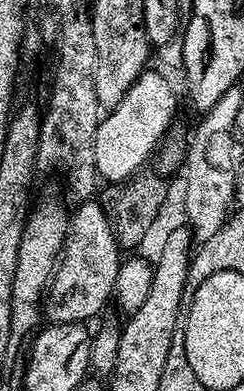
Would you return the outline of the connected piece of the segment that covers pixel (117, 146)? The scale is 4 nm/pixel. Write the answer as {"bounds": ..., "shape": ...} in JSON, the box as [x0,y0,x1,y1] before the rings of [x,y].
{"bounds":[93,70,177,185],"shape":[[[147,70],[143,73],[131,90],[123,94],[123,102],[100,117],[93,143],[93,164],[102,181],[110,180],[118,185],[129,182],[150,163],[158,144],[169,131],[177,110],[177,96],[172,86],[160,76],[162,73],[157,72]]]}

